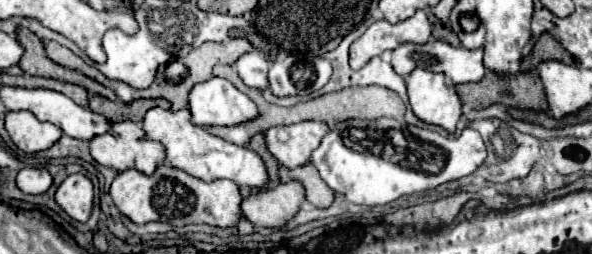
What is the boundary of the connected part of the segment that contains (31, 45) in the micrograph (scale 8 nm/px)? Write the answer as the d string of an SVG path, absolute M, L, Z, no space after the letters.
M19 28L17 30L17 38L19 38L21 46L25 48L23 58L19 60L19 66L21 66L21 70L25 74L53 78L53 80L61 80L61 82L69 82L69 84L77 84L77 86L83 86L87 92L105 96L107 100L113 100L113 102L117 100L117 96L113 94L113 90L97 84L95 80L83 76L81 72L75 72L75 70L69 70L65 66L59 66L59 64L51 62L47 58L47 54L45 54L43 42L33 32L29 32L27 28Z

